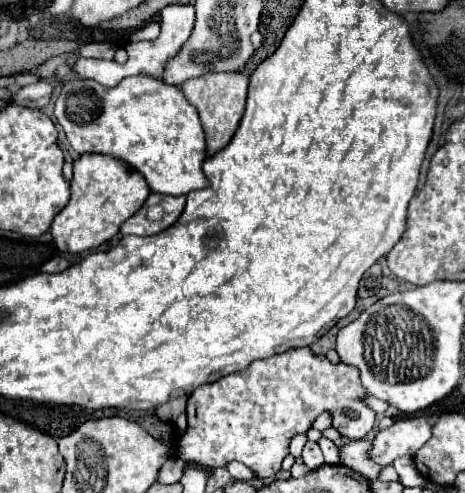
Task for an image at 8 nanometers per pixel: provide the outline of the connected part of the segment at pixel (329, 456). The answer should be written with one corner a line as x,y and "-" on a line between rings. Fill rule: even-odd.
322,436
321,439
318,441
318,444
321,448
324,456
324,462
326,464
340,464
338,448
331,440

